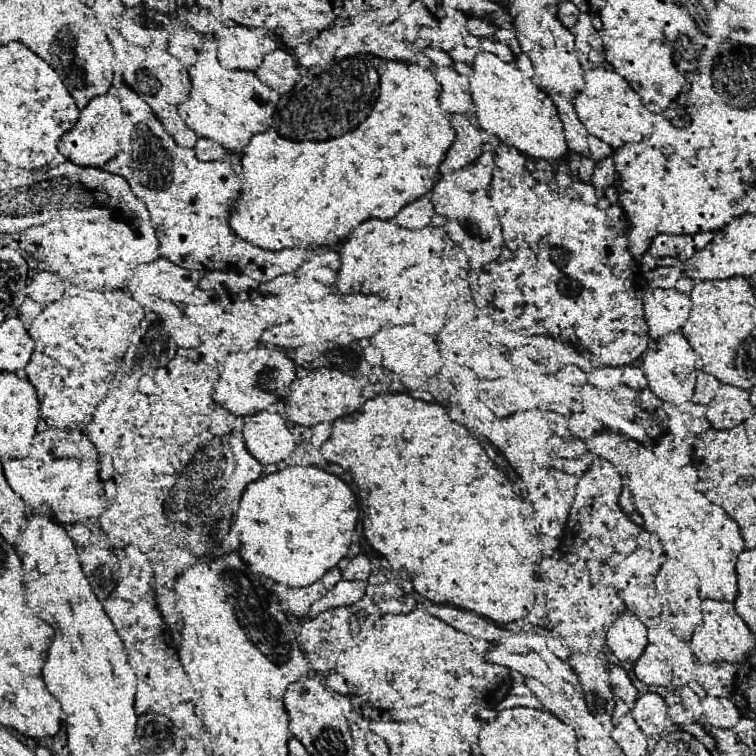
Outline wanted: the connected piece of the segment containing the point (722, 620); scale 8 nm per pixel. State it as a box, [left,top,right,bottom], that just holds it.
[689,599,755,661]

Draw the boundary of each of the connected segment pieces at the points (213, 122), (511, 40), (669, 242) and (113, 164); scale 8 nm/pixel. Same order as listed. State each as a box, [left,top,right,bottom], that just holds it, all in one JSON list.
[[177,39,277,151],[495,27,519,55],[649,231,713,261],[101,81,315,283]]

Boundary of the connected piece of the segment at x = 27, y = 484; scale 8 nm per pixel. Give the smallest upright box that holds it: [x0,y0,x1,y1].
[3,431,105,525]

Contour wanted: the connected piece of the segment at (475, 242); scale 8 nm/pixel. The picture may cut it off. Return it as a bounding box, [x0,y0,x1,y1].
[429,177,503,271]

